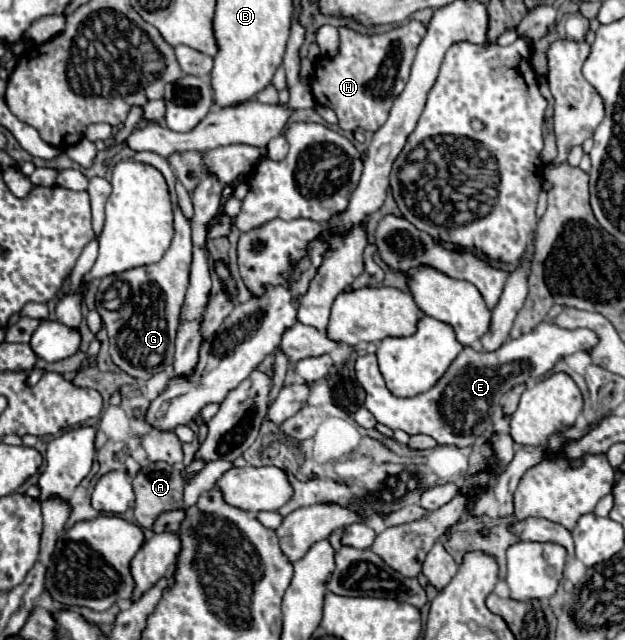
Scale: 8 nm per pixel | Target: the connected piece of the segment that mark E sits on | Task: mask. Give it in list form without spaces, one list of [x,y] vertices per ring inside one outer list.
[[[544,321],[530,333],[524,333],[518,339],[508,339],[502,349],[494,353],[482,353],[474,351],[472,347],[464,347],[434,389],[410,399],[390,393],[374,355],[356,359],[356,377],[366,389],[366,409],[376,417],[378,423],[388,425],[392,431],[402,429],[408,435],[426,433],[442,445],[468,447],[474,445],[474,441],[482,441],[482,437],[492,431],[492,415],[498,411],[502,397],[514,385],[544,377],[554,369],[556,361],[568,355],[578,351],[590,353],[598,341],[598,335],[590,329],[564,329],[556,323]]]

